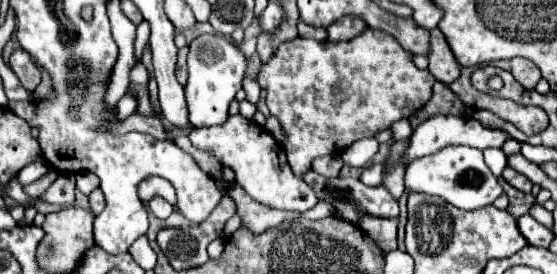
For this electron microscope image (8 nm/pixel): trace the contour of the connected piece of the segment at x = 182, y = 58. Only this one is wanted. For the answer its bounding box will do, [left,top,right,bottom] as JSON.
[176,48,188,84]

